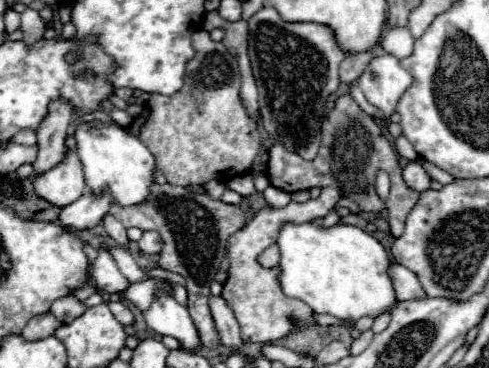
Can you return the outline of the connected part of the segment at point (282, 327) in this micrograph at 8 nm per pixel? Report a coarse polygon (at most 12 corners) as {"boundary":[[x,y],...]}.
{"boundary":[[341,193],[261,209],[229,237],[223,297],[241,337],[277,343],[315,313],[257,257],[283,223],[323,219]]}

